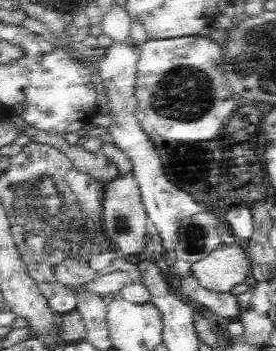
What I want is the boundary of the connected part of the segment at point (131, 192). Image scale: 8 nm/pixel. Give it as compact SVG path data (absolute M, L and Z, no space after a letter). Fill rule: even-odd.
M114 172L104 183L103 227L106 238L112 238L122 256L141 254L145 250L144 236L151 228L147 212L140 196L138 183L132 172Z

